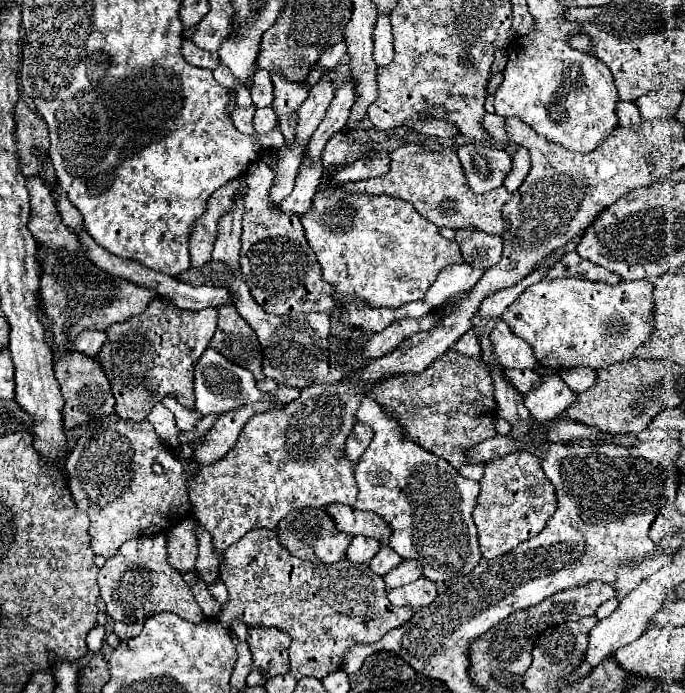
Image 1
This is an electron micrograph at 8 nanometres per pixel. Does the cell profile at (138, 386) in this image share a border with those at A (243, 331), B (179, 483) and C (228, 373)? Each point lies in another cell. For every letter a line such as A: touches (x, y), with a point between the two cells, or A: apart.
A: touches (215, 327)
B: touches (129, 419)
C: touches (193, 378)

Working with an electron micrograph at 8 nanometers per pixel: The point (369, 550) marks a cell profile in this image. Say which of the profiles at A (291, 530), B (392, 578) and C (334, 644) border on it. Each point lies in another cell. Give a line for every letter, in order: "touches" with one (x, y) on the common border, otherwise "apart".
A: touches (348, 547)
B: apart
C: touches (355, 562)

